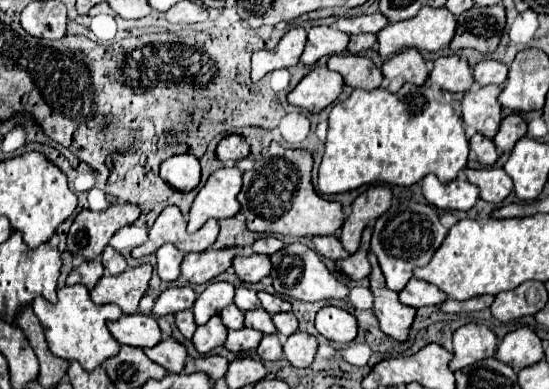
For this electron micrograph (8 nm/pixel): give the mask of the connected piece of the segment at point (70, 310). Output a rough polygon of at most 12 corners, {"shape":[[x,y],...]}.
{"shape":[[81,284],[57,302],[33,302],[49,350],[87,372],[119,354],[107,322],[115,304],[95,306]]}

